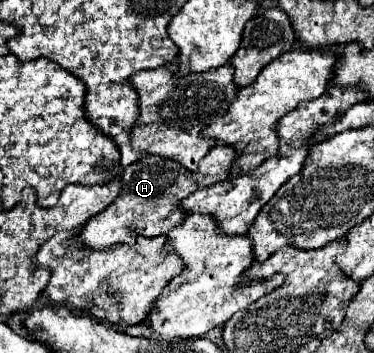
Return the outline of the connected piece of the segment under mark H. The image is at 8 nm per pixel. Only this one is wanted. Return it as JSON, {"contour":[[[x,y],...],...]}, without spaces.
{"contour":[[[215,145],[211,149],[211,155],[205,157],[199,165],[197,171],[187,171],[183,169],[179,163],[175,161],[169,161],[169,159],[161,159],[161,157],[143,157],[139,161],[135,161],[133,165],[125,167],[125,173],[121,175],[121,193],[117,195],[117,199],[105,207],[101,213],[97,213],[95,217],[91,217],[83,227],[81,231],[73,237],[73,243],[79,243],[83,245],[83,249],[107,249],[111,245],[117,245],[117,243],[131,243],[137,239],[137,235],[141,237],[157,237],[157,235],[163,235],[163,233],[169,233],[175,225],[179,225],[183,219],[185,219],[185,213],[179,209],[179,201],[189,197],[189,193],[195,193],[197,189],[205,189],[209,185],[215,185],[219,181],[225,181],[227,175],[229,175],[229,169],[231,169],[231,163],[235,159],[235,151],[231,147],[225,147],[225,145]]]}

